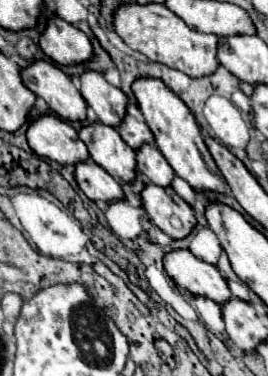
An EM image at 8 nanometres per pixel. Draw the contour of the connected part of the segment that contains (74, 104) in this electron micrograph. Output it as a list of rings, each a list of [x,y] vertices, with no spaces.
[[[36,60],[30,68],[22,70],[22,78],[26,88],[32,90],[36,96],[44,98],[52,112],[58,114],[62,120],[86,120],[86,100],[76,90],[72,80],[52,62]]]

